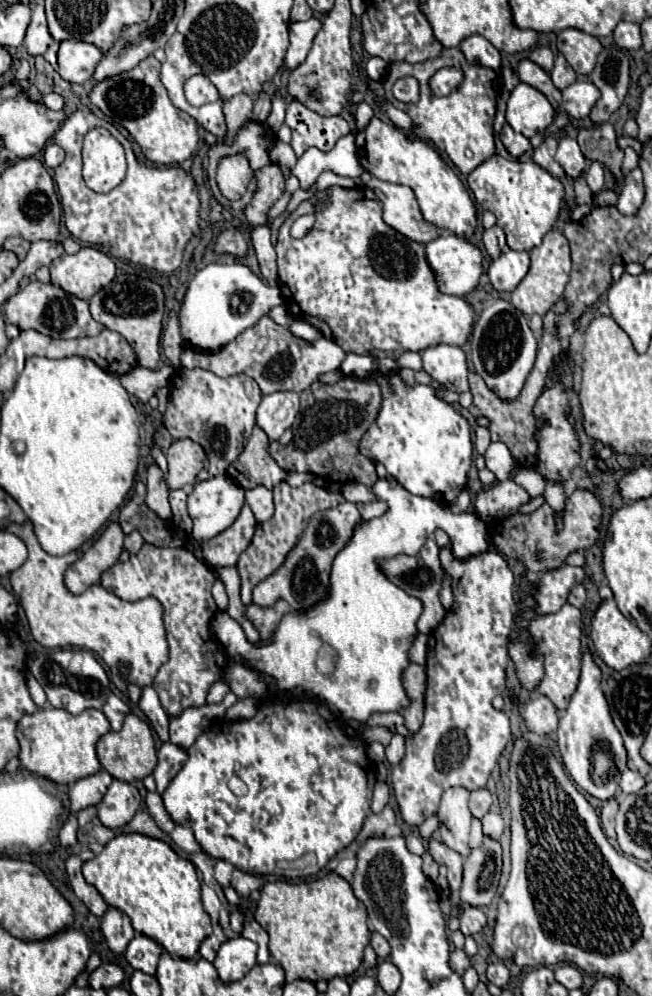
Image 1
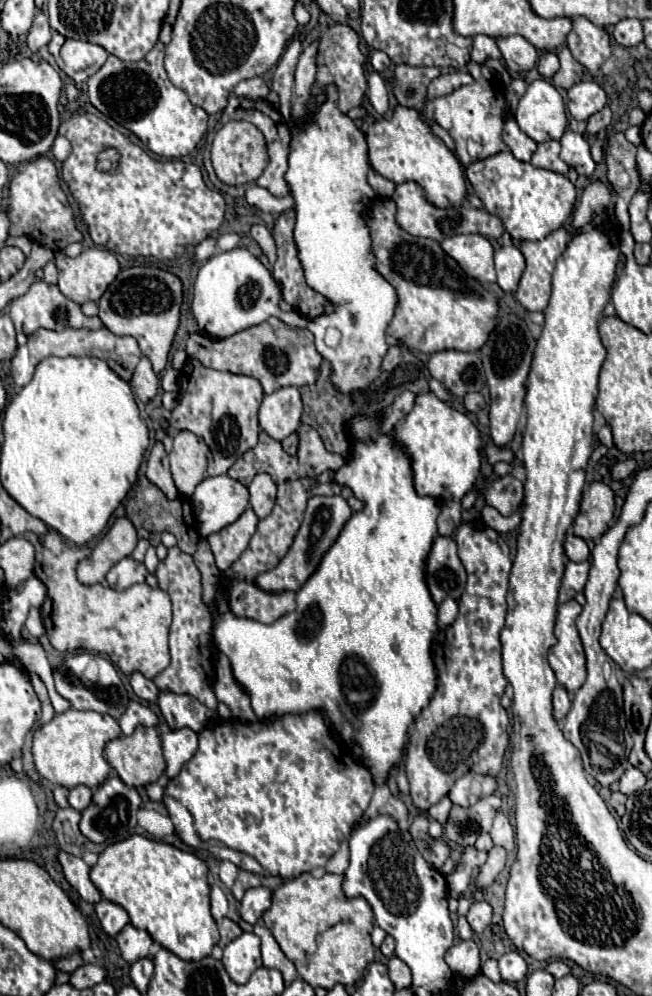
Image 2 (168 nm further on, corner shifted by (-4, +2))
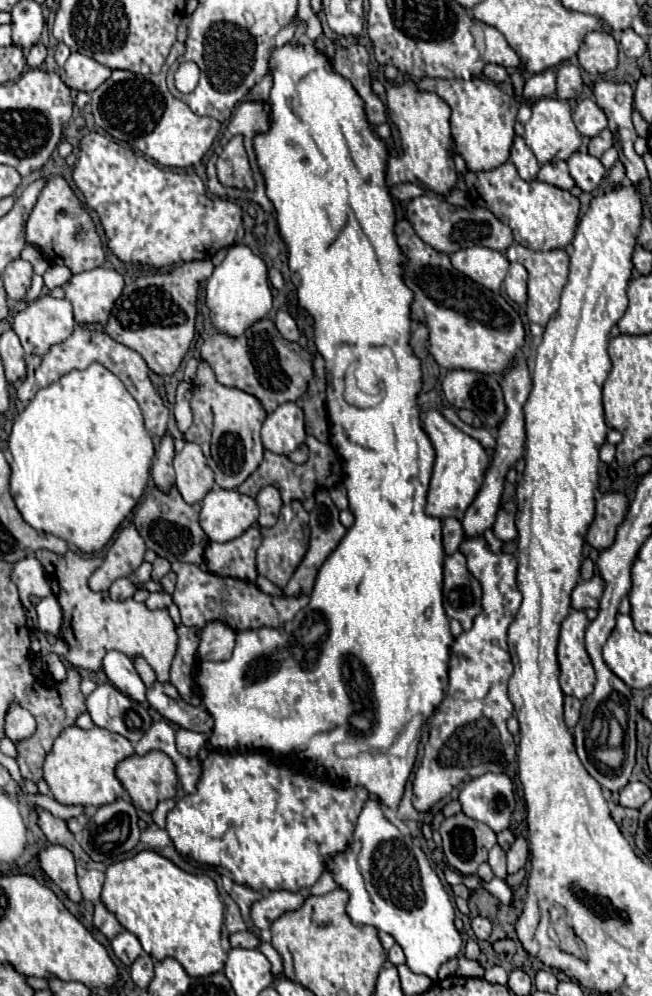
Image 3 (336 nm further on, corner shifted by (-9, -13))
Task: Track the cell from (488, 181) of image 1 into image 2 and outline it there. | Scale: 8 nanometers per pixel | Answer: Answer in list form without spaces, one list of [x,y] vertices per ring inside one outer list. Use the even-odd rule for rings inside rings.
[[[501,151],[481,161],[473,161],[465,171],[475,195],[483,201],[483,207],[499,217],[515,241],[539,241],[551,231],[559,229],[563,221],[573,213],[575,187],[573,183],[555,171],[533,167],[531,163],[517,161],[511,151]]]

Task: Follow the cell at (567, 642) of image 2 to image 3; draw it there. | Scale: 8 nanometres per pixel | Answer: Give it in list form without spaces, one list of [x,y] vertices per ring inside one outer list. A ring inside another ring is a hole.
[[[572,610],[562,622],[558,642],[558,664],[560,664],[560,686],[568,696],[580,702],[594,688],[594,668],[584,648],[584,628],[588,618],[584,612]]]

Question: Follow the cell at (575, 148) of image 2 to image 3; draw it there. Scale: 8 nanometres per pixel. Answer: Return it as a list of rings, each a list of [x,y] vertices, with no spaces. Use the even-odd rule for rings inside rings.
[[[574,152],[568,158],[568,168],[576,186],[580,186],[584,192],[594,192],[606,176],[602,162],[588,152]]]

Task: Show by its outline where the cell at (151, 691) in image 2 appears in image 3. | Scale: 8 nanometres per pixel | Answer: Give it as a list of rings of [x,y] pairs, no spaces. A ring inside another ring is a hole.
[[[108,652],[104,658],[104,672],[108,676],[108,680],[126,696],[138,700],[138,702],[146,702],[146,686],[140,680],[132,660],[122,654],[122,652]]]

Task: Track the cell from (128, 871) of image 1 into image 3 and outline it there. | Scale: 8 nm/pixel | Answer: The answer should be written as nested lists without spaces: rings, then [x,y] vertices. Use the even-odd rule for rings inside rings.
[[[154,850],[138,852],[136,856],[110,864],[106,870],[106,882],[102,888],[104,906],[118,918],[118,922],[132,932],[142,948],[156,960],[174,958],[178,960],[190,976],[210,976],[224,968],[226,950],[220,946],[220,932],[224,922],[224,904],[218,896],[216,882],[204,874],[188,874],[172,864],[168,858],[156,854]]]

